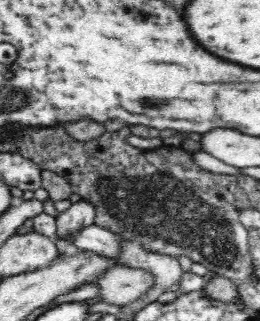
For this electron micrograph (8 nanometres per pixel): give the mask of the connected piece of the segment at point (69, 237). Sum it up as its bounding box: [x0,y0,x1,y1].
[53,199,95,245]

